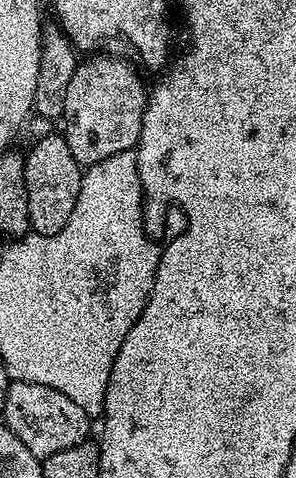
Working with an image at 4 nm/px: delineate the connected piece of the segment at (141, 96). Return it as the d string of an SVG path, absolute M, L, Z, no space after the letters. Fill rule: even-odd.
M105 55L86 56L67 86L63 136L67 147L71 147L71 155L75 155L83 167L111 159L111 155L119 155L119 151L136 149L143 127L147 85L137 74L138 66L132 60L101 56Z

